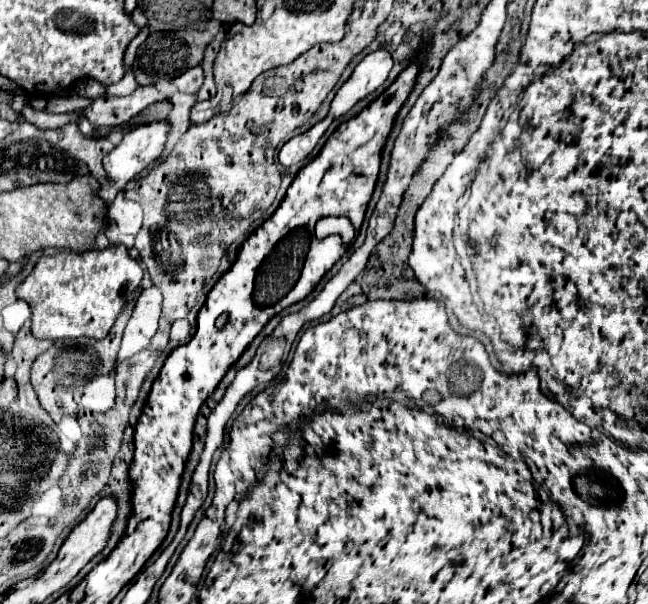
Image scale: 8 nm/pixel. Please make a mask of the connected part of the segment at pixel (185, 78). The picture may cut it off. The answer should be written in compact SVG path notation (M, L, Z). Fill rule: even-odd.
M200 66L190 68L188 72L180 74L180 76L174 80L176 88L178 88L180 92L186 92L186 94L196 94L196 92L200 90L202 82L204 82L204 74L202 74L202 68L200 68Z

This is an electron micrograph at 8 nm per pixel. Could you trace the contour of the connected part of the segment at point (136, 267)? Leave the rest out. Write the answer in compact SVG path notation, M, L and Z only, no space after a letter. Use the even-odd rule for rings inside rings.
M110 244L104 250L86 250L86 252L72 252L62 250L50 256L42 256L38 264L34 266L32 274L18 286L16 296L26 300L32 308L32 334L36 338L80 338L88 336L94 340L102 340L110 334L110 328L114 326L118 314L126 306L128 300L132 300L136 288L142 280L142 268L138 260L134 260L128 254L128 248L124 244Z

